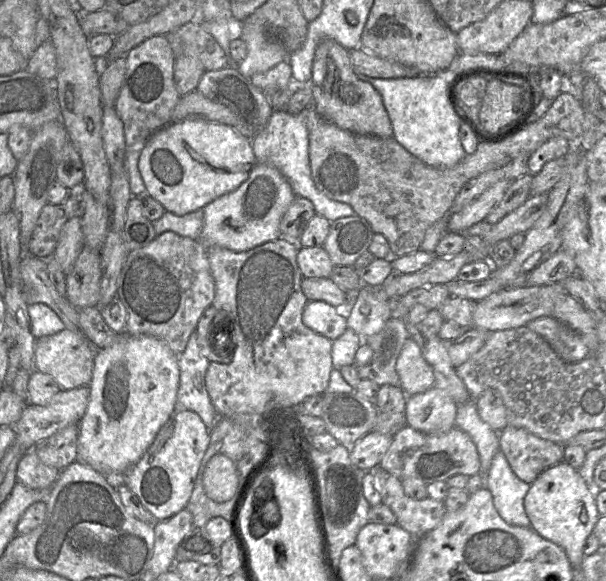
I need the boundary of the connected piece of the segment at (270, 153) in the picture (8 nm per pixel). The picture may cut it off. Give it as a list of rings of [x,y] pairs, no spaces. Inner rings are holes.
[[[287,110],[274,111],[265,130],[255,136],[251,143],[257,163],[266,164],[279,170],[289,181],[296,196],[307,198],[313,203],[316,214],[330,222],[356,215],[350,205],[330,199],[317,188],[310,166],[309,130],[305,118],[300,114],[293,115]]]

